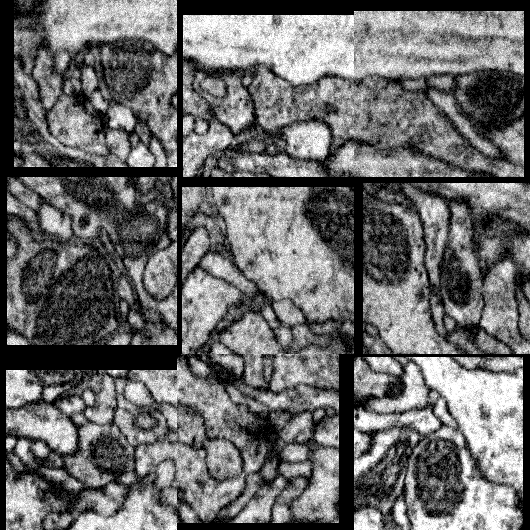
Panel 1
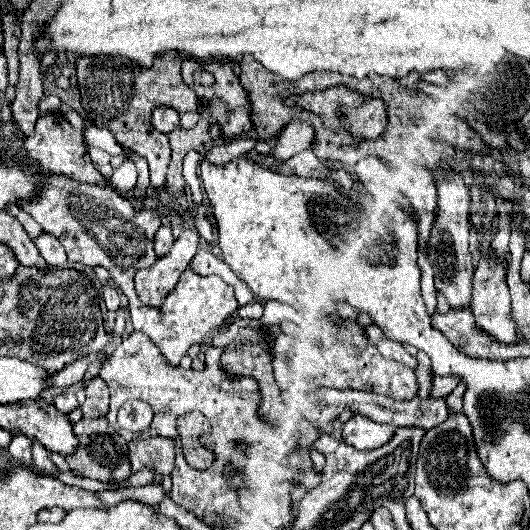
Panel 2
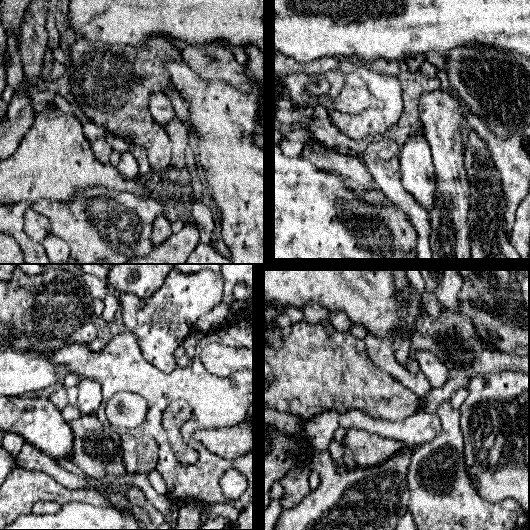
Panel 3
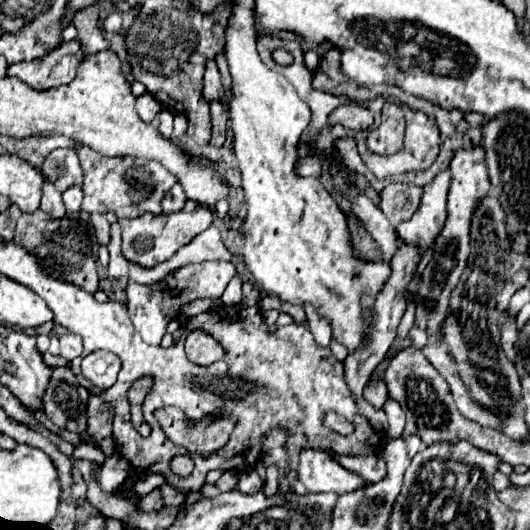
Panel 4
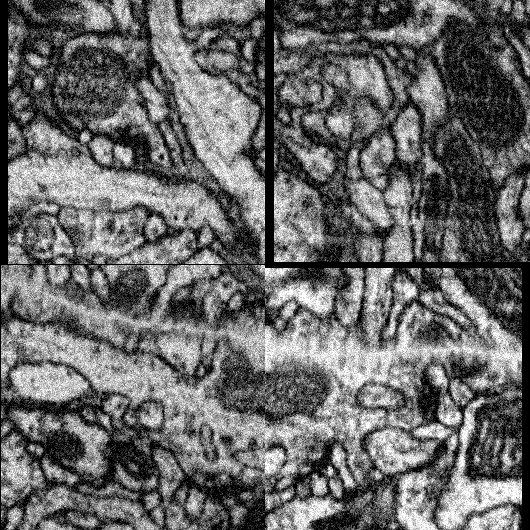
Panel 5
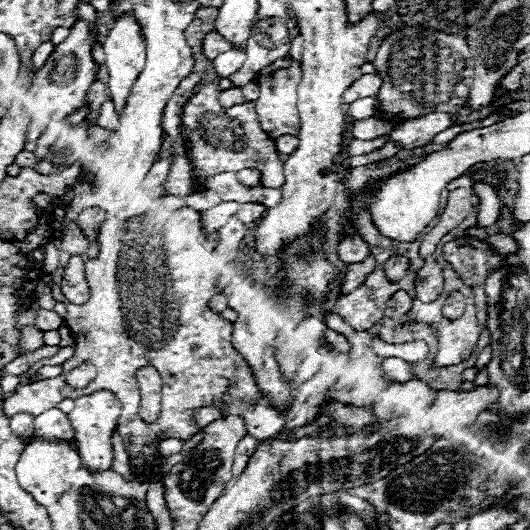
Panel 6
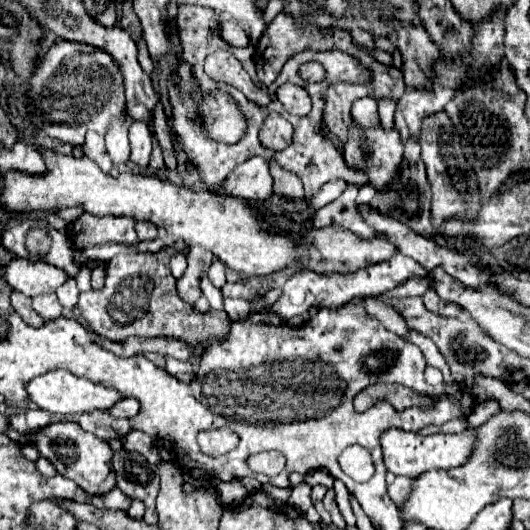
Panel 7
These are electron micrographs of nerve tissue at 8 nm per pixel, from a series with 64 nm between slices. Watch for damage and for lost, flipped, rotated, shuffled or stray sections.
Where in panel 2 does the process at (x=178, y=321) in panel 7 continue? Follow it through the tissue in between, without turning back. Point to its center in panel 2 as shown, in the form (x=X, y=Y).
(x=153, y=285)

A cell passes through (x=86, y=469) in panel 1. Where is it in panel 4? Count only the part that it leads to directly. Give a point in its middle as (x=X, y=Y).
(x=64, y=403)

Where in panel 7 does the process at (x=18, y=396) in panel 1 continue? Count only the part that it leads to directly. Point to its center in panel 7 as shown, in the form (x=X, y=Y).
(x=59, y=392)

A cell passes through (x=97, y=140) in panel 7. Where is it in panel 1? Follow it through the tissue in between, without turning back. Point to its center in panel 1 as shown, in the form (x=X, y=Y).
(x=119, y=142)

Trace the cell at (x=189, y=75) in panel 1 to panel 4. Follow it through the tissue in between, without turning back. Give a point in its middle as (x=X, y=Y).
(x=171, y=44)

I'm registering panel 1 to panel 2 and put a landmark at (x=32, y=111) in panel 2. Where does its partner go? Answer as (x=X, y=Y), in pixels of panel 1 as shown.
(x=49, y=94)

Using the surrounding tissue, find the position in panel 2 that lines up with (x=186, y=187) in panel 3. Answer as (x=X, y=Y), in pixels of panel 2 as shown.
(x=185, y=196)

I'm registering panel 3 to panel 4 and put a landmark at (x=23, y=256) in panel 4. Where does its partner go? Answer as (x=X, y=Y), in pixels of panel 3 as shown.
(x=18, y=330)

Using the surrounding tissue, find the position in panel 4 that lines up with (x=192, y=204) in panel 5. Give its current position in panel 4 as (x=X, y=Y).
(x=213, y=187)

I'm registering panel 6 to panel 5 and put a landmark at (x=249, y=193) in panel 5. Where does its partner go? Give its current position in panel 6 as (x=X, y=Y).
(x=327, y=239)

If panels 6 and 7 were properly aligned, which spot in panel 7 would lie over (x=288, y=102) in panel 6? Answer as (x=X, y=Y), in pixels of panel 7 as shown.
(x=109, y=226)

